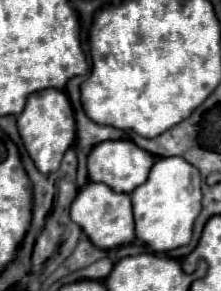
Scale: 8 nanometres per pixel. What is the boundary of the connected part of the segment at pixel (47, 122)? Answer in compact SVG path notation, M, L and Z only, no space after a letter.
M44 89L28 97L24 111L18 117L18 131L24 141L28 155L32 157L34 165L42 173L52 173L60 167L60 161L70 145L76 141L76 123L74 111L64 91L60 89Z

